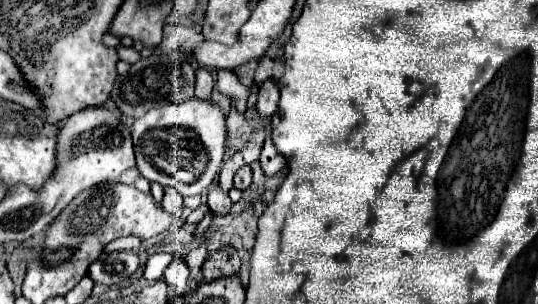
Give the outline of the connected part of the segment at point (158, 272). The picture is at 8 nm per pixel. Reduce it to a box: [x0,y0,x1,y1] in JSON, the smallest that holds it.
[143,252,173,280]

